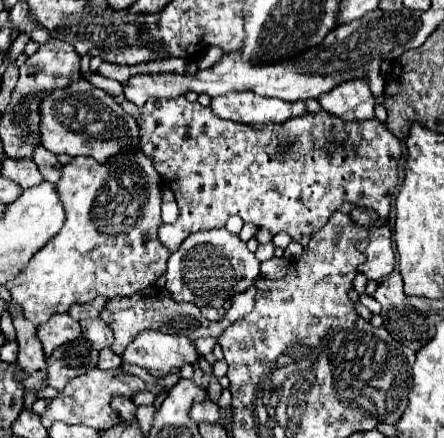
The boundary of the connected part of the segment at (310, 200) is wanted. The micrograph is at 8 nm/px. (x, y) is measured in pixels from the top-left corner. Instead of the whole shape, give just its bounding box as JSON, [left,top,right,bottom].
[122,96,402,252]

